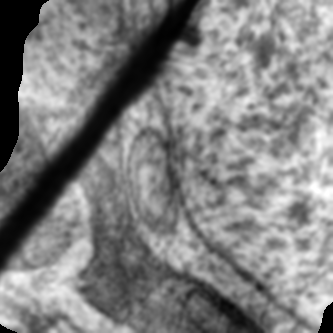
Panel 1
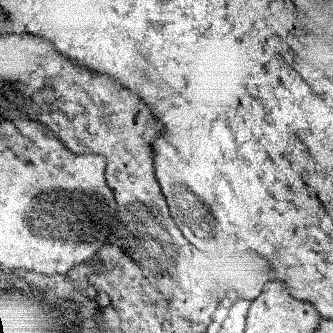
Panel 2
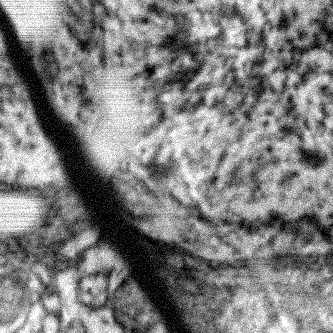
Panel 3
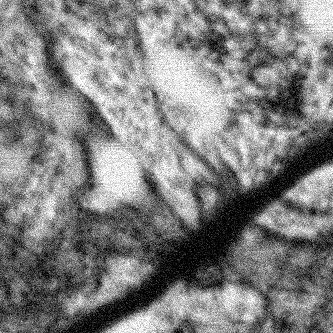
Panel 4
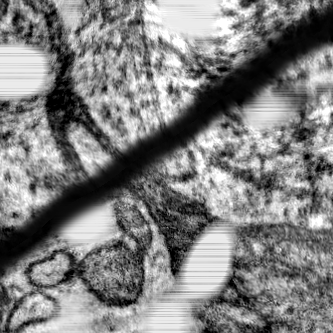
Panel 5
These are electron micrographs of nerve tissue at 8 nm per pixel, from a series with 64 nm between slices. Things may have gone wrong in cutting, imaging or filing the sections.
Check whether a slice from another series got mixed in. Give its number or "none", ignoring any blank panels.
2

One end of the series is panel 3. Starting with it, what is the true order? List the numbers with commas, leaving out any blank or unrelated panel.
3, 5, 4, 1

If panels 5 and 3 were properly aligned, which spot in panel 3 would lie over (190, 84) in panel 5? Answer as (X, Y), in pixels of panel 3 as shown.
(150, 75)

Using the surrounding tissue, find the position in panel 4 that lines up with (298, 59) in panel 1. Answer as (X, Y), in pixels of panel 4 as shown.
(258, 32)

